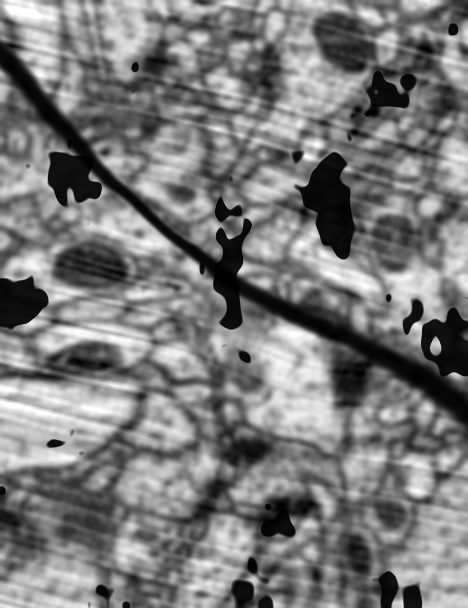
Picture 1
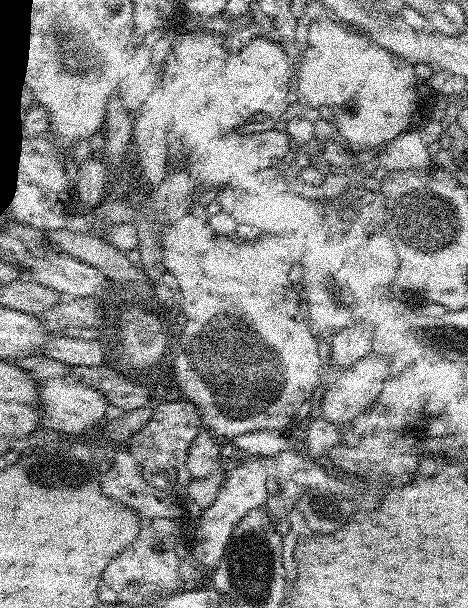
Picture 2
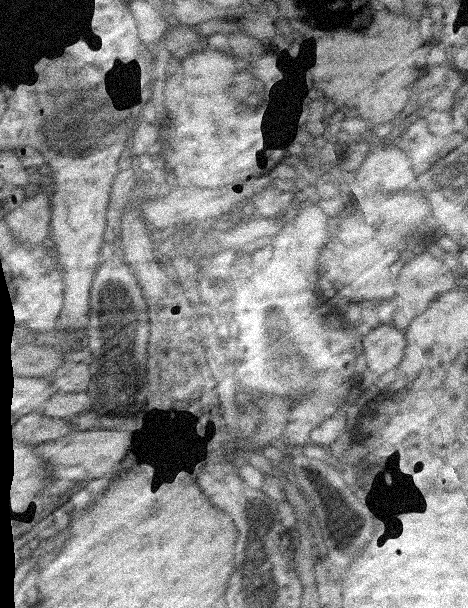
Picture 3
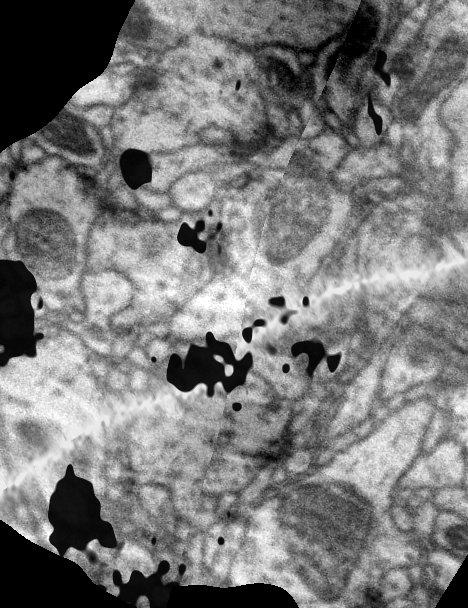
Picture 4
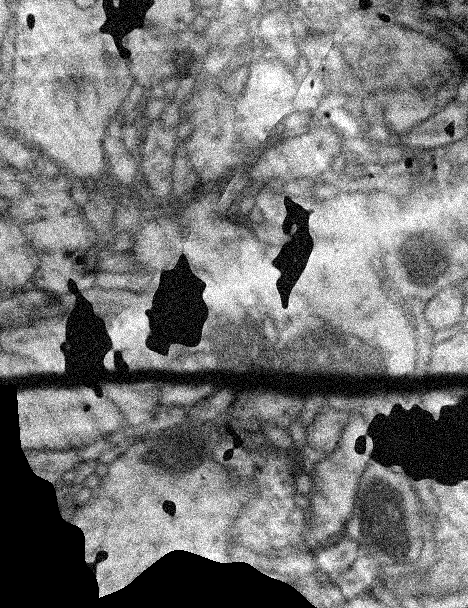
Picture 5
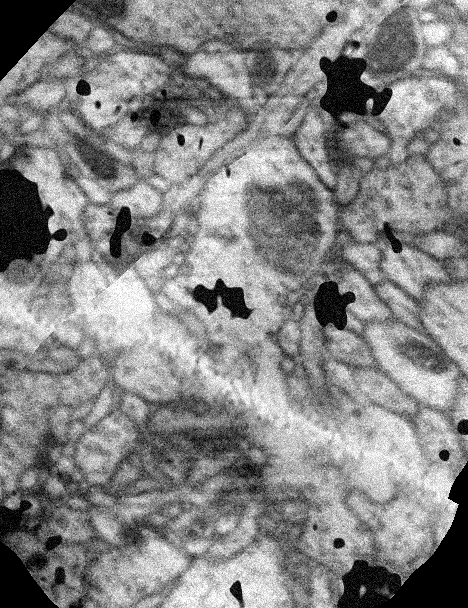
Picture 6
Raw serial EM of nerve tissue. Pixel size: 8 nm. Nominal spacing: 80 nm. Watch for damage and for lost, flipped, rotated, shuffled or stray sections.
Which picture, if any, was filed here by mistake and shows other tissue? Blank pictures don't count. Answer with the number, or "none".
none

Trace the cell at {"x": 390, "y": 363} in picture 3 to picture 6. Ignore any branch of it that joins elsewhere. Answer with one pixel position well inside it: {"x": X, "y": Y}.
{"x": 141, "y": 199}

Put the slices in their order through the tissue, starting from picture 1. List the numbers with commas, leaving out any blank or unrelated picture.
1, 6, 5, 2, 4, 3

